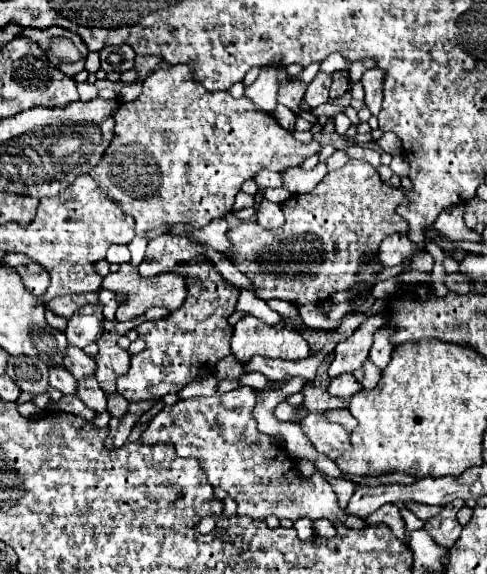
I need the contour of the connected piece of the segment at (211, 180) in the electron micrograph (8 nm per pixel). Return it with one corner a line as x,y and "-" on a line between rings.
179,64
179,66
157,68
157,70
143,82
143,94
141,94
137,100
133,100
133,102
121,104
121,108
119,108
117,114
115,114
115,136
113,136
113,140
111,140
111,144
109,144
109,150
103,154
101,162
99,162
95,168
89,170
89,174
91,174
91,178
99,184
99,188
101,188
125,214
129,214
129,216
135,218
135,234
137,234
137,236
143,236
147,230
159,228
159,226
173,226
173,224
179,224
179,222
189,222
189,224
195,226
195,228
203,228
203,226
207,226
207,224
209,224
211,220
215,220
215,218
225,218
225,216
233,210
235,196
237,196
237,192
241,190
241,186
243,186
245,180
253,178
253,176
255,176
259,170
263,170
263,168
269,168
269,170
273,170
273,172
285,172
287,168
301,166
303,160
309,158
309,156
313,156
313,154
317,154
319,148
321,148
321,144
319,144
317,140
311,140
309,144
297,142
297,140
291,136
291,132
283,130
271,114
259,110
249,98
243,96
243,98
235,100
229,92
221,92
221,90
209,92
207,88
203,88
201,82
195,82
195,78
191,78
189,66

